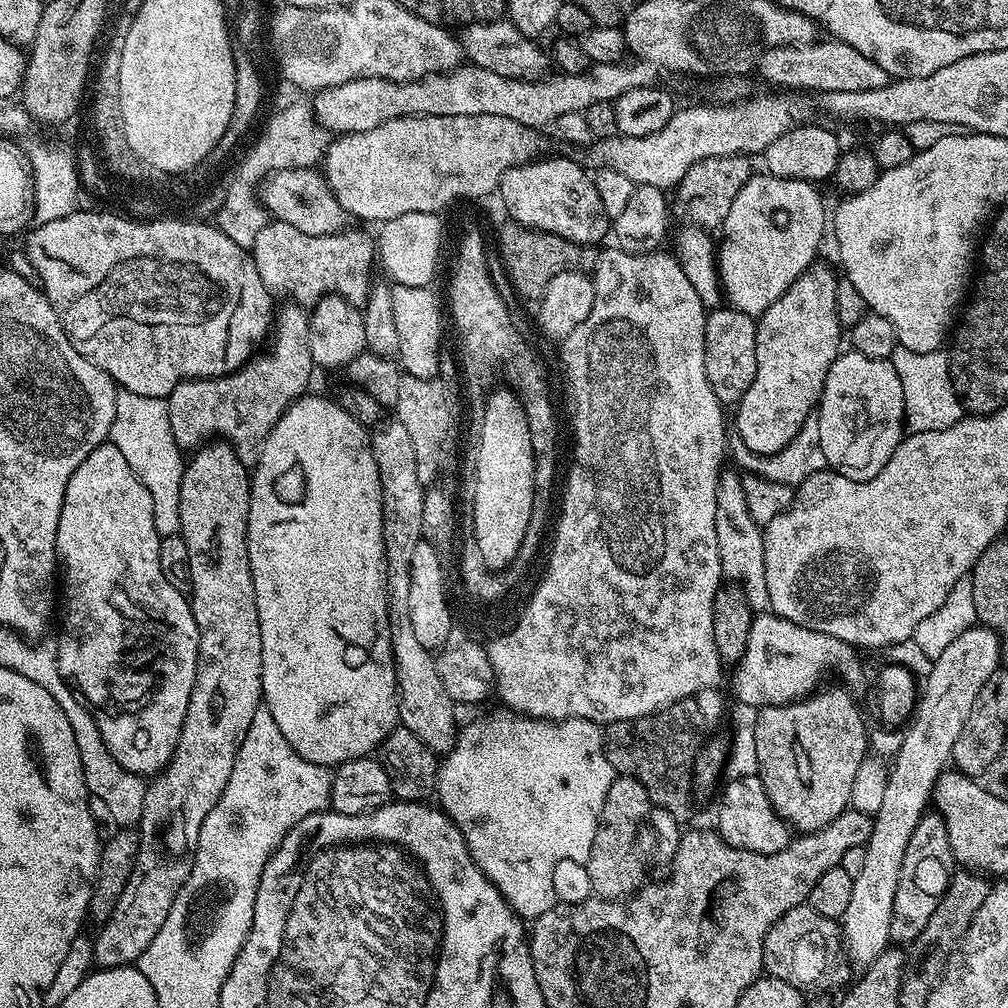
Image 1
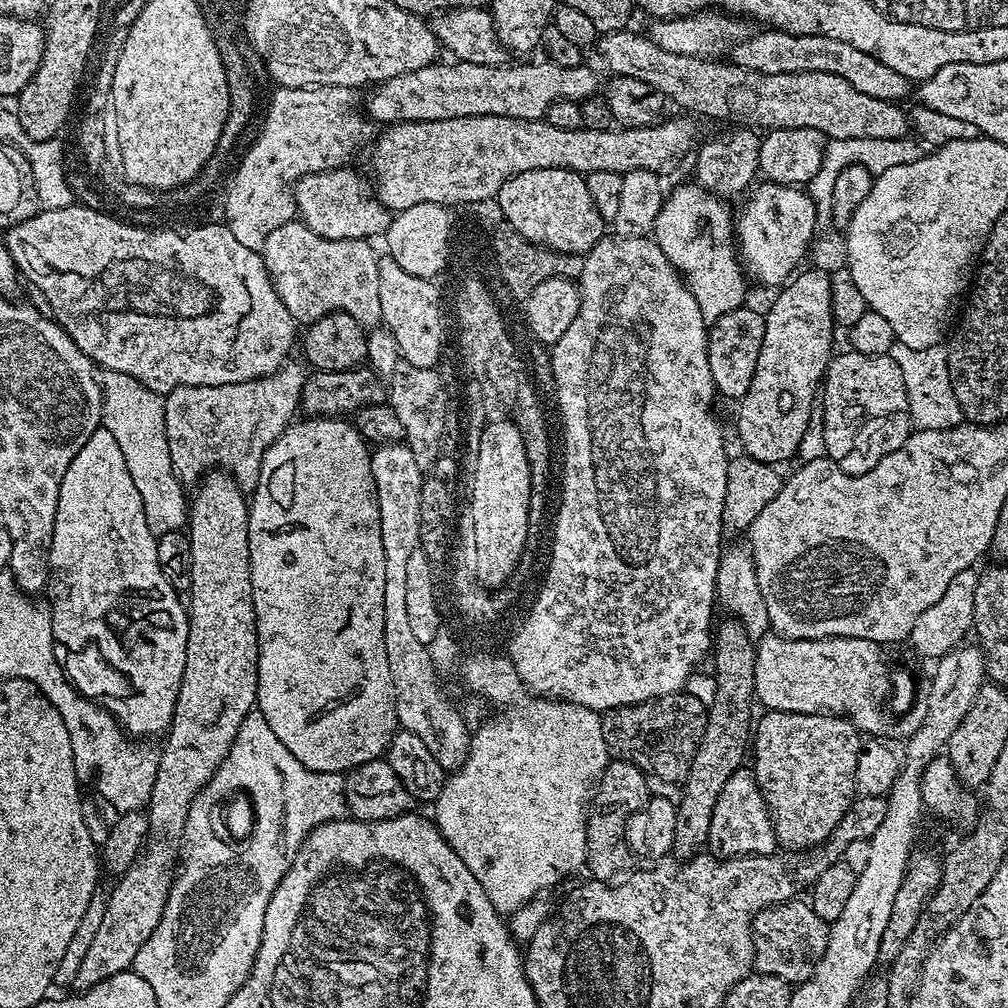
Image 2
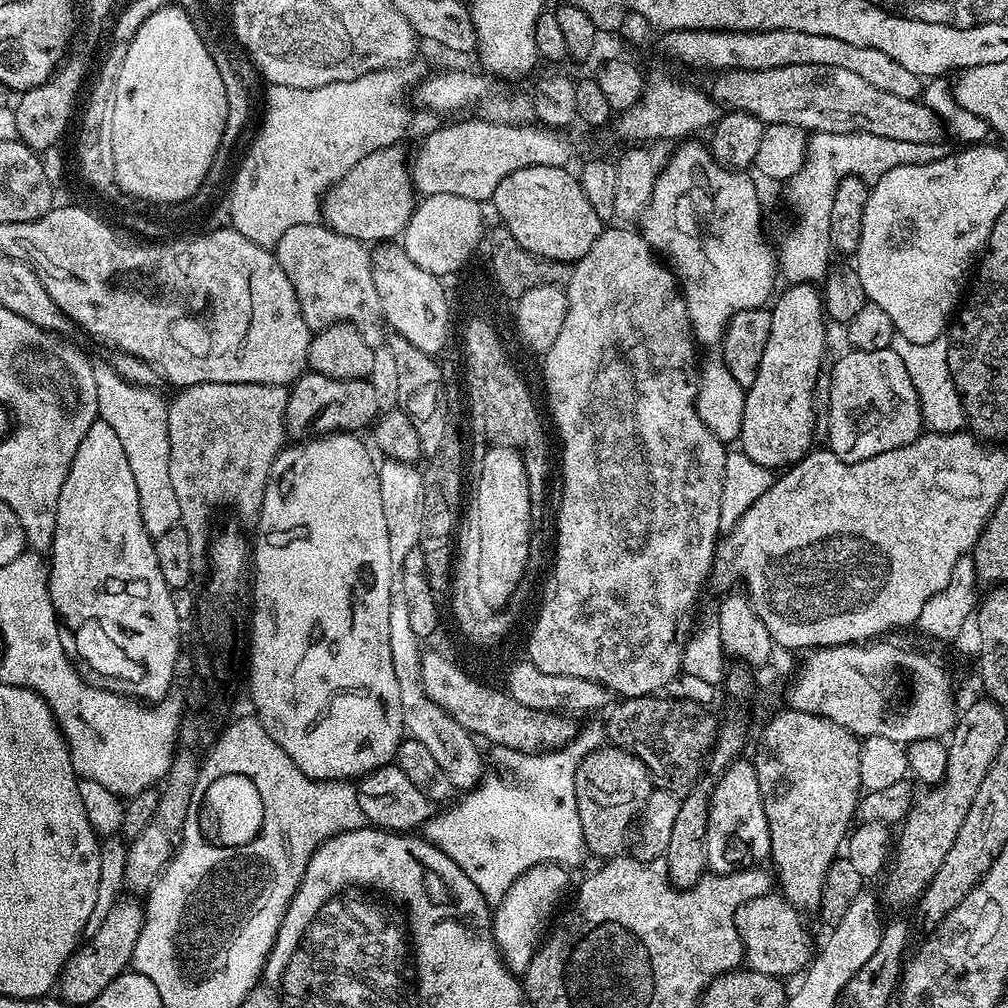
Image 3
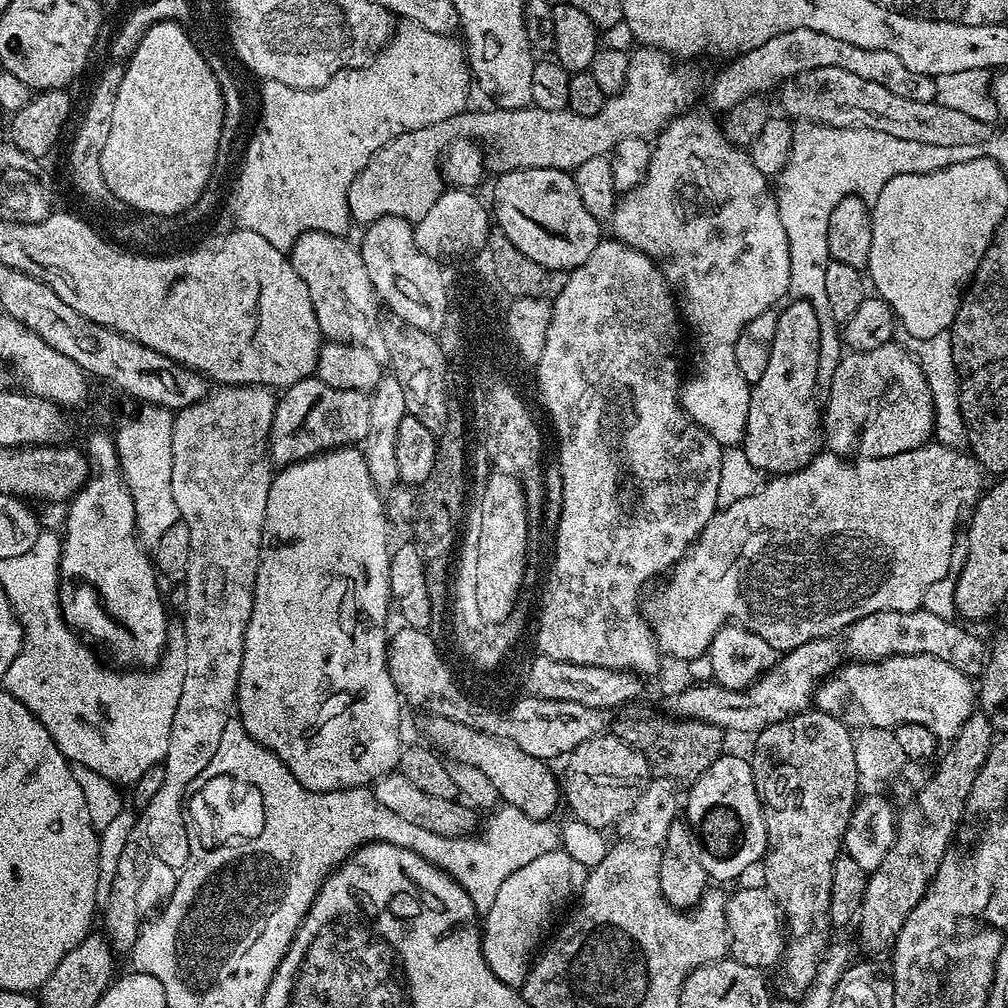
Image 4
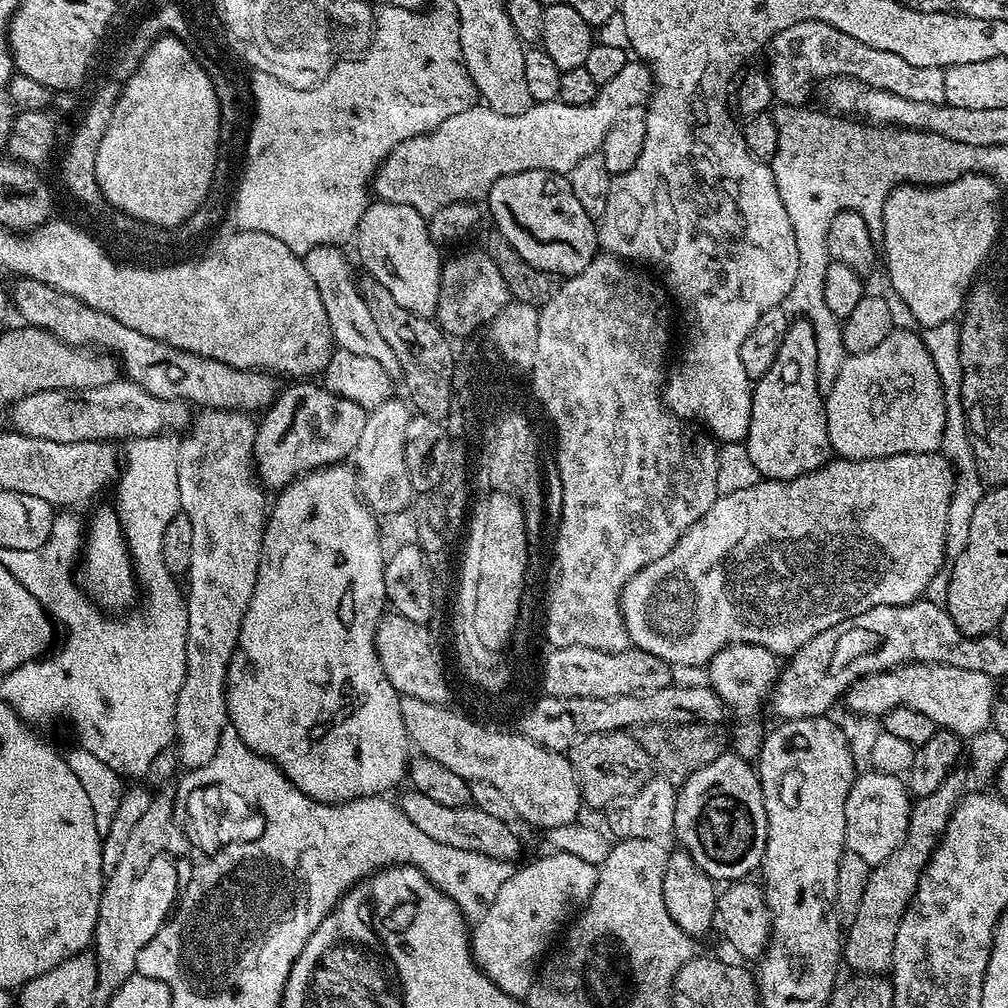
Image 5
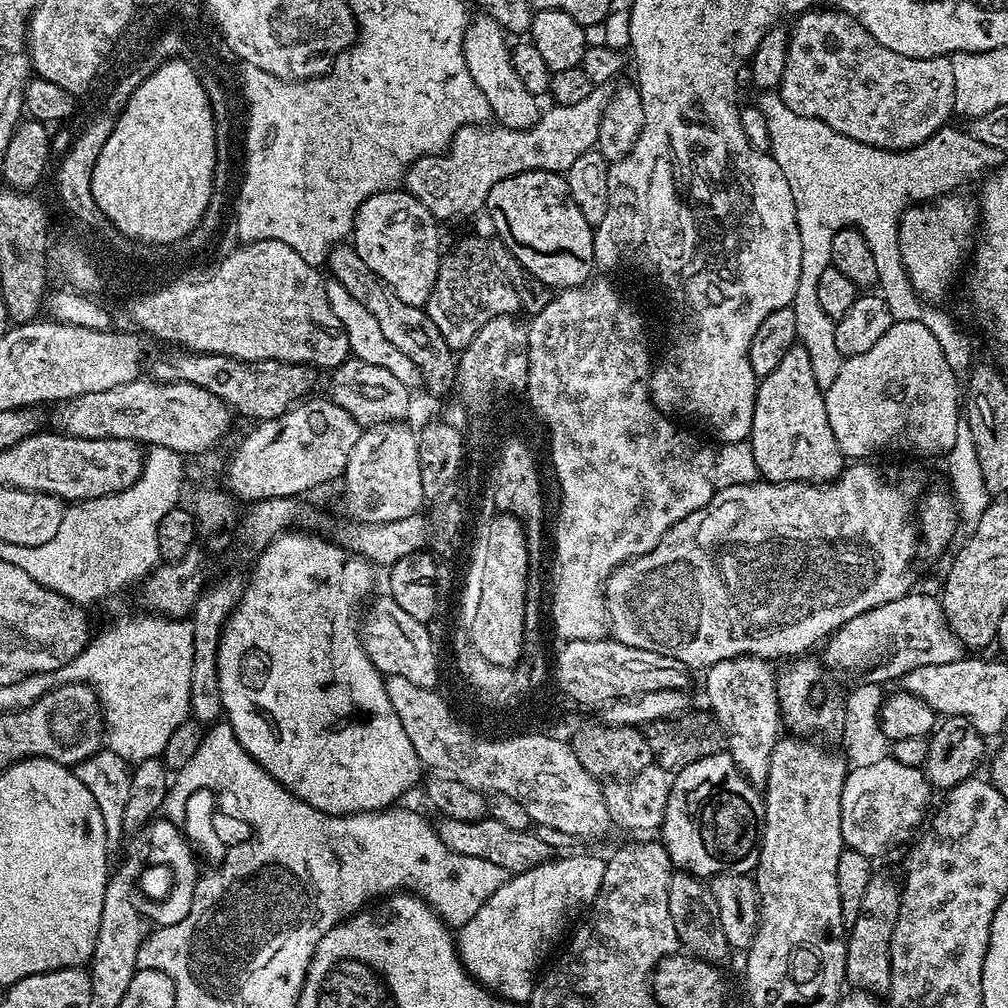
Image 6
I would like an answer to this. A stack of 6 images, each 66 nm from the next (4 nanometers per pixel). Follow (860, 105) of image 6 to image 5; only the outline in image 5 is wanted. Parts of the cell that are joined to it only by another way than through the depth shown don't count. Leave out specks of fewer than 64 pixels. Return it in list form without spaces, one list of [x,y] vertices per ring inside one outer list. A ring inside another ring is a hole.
[[[803,20],[798,22],[798,26],[790,26],[790,30],[782,30],[773,38],[770,45],[771,52],[772,65],[766,68],[766,72],[771,77],[775,99],[784,106],[803,105],[815,80],[828,82],[837,76],[848,76],[851,80],[869,84],[872,88],[898,94],[898,98],[910,98],[910,102],[945,103],[947,96],[944,95],[947,94],[948,87],[950,88],[945,69],[934,66],[910,66],[910,62],[898,58],[898,54],[890,54],[886,50],[866,46],[866,42],[858,42],[858,38],[850,38],[850,34],[844,34],[842,30],[821,20]]]

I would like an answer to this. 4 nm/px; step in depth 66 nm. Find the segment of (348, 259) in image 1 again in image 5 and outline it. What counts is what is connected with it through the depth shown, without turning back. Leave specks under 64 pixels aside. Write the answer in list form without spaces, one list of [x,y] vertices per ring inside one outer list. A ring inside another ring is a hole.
[[[325,246],[310,250],[302,258],[310,278],[314,278],[314,286],[318,286],[318,294],[322,294],[322,306],[326,306],[326,318],[330,322],[335,347],[339,350],[350,350],[350,354],[363,354],[365,358],[374,358],[374,362],[379,362],[382,371],[388,373],[389,377],[399,377],[401,371],[398,358],[394,354],[394,350],[390,350],[386,338],[382,338],[382,334],[378,334],[378,326],[374,326],[374,317],[371,316],[370,309],[360,296],[359,287],[354,283],[354,276],[352,280],[352,268],[348,265],[347,258],[340,252],[343,251],[339,247]]]

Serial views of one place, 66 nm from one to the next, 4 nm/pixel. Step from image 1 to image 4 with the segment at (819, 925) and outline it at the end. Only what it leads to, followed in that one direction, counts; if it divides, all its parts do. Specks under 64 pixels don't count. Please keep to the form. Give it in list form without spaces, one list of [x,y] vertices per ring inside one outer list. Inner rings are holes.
[[[740,888],[731,893],[726,902],[726,926],[731,959],[742,962],[742,966],[754,966],[761,970],[775,969],[779,965],[786,943],[786,921],[767,888]]]

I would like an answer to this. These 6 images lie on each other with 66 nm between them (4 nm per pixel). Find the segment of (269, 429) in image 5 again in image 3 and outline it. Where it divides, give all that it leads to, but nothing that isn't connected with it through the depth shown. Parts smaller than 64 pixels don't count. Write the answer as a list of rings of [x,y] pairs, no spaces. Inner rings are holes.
[[[308,370],[288,388],[284,427],[287,435],[296,442],[333,432],[356,434],[361,431],[359,428],[367,429],[381,411],[378,390],[371,379],[339,380]]]

